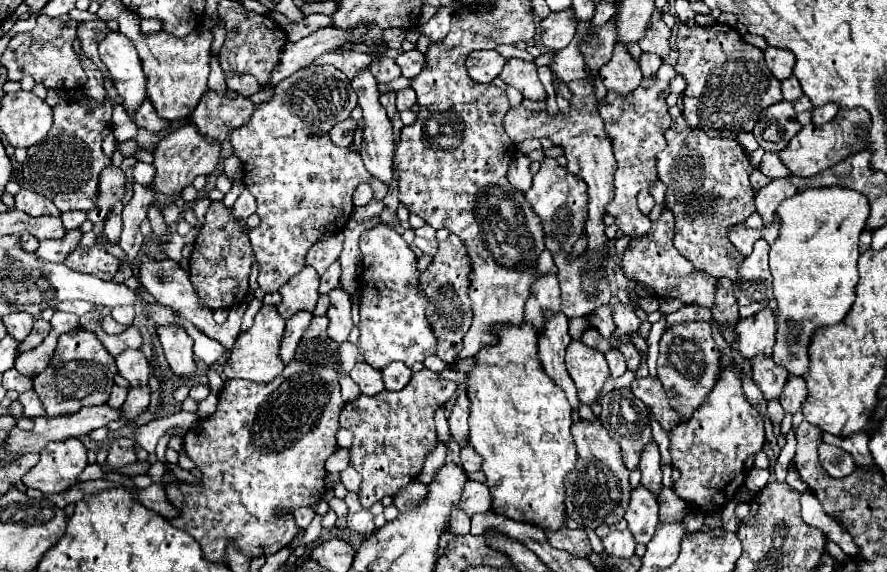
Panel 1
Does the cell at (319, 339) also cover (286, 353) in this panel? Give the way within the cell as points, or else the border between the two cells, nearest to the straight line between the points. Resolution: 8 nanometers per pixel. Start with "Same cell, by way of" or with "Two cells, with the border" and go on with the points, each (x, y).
Two cells, with the border (293, 360), (298, 343), (301, 341), (301, 338), (303, 337), (305, 330), (307, 330), (307, 328), (309, 327), (309, 324), (312, 322), (314, 316)

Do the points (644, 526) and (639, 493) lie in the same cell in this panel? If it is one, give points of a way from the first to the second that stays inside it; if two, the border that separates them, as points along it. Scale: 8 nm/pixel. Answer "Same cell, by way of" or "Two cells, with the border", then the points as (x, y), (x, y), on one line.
Same cell, by way of (641, 510)

